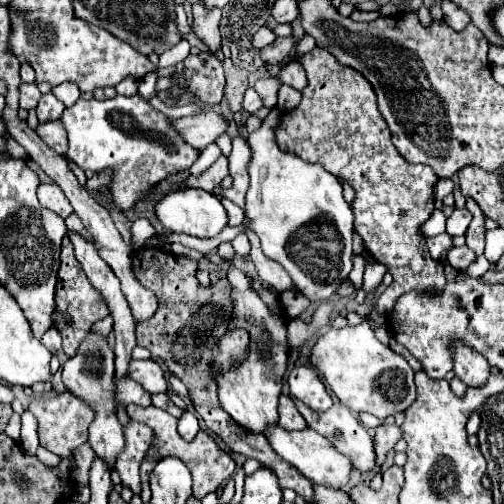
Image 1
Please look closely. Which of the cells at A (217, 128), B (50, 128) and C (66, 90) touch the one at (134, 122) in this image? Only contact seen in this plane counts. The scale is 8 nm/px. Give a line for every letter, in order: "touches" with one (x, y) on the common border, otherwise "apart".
A: touches (180, 136)
B: touches (65, 136)
C: touches (74, 103)

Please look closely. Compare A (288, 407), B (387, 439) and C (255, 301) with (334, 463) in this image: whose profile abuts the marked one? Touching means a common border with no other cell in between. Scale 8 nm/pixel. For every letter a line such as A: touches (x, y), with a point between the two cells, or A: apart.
A: touches (290, 429)
B: apart
C: touches (269, 425)

